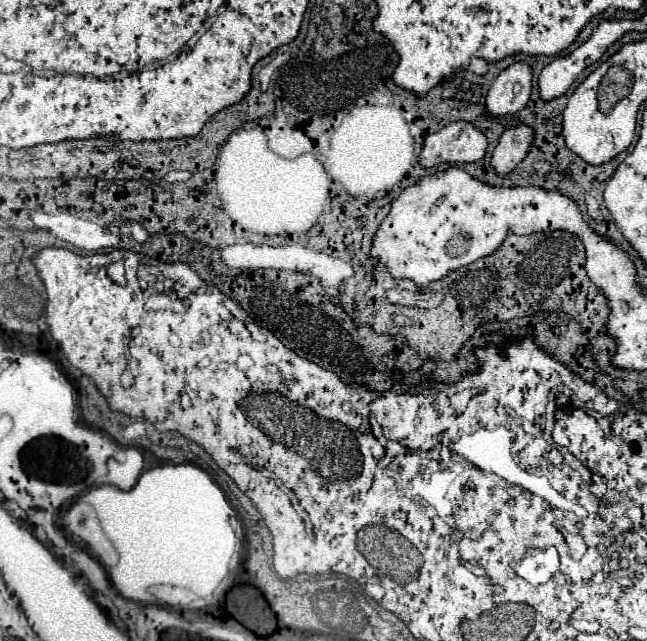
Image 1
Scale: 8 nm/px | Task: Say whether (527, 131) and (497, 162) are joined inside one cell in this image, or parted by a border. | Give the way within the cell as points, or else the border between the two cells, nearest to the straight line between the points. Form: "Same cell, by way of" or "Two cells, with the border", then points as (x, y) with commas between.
Same cell, by way of (514, 148)

